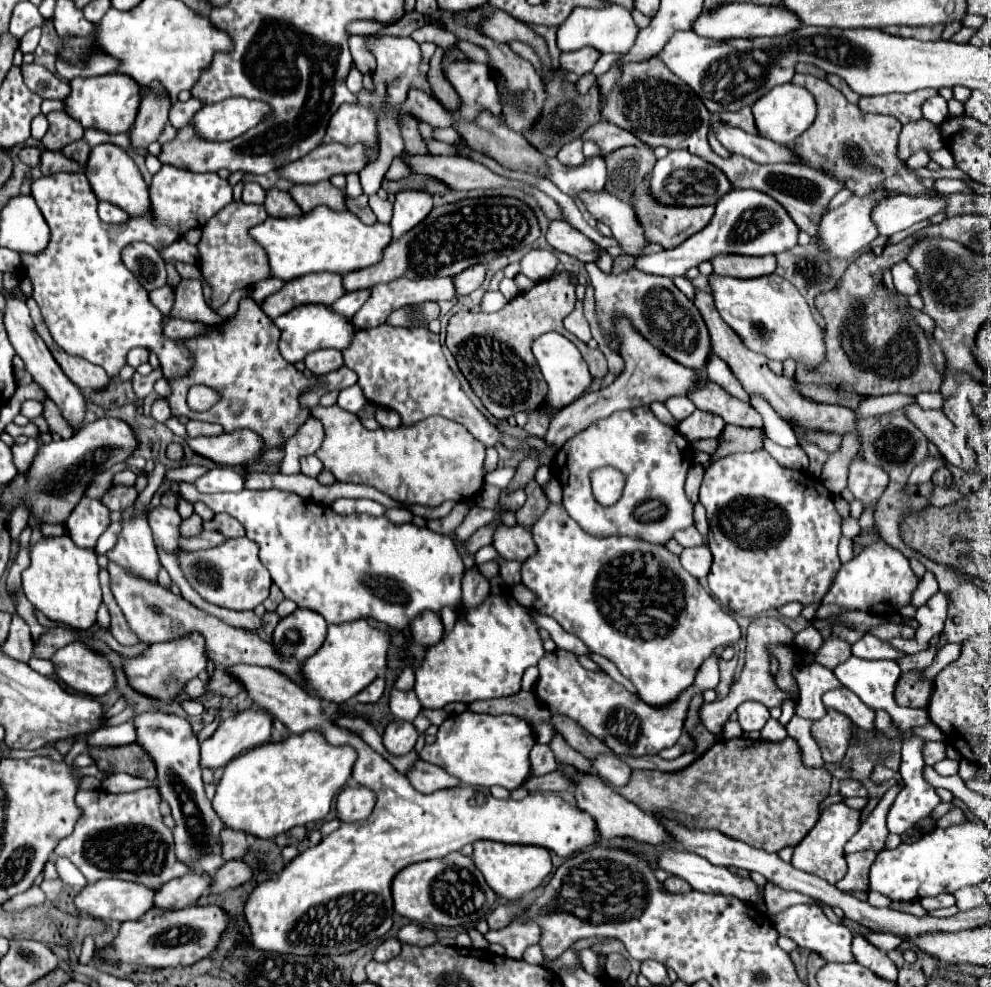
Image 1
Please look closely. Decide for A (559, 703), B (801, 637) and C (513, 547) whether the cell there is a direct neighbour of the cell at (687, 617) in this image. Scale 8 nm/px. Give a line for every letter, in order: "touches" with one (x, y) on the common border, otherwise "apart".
A: touches (681, 692)
B: apart
C: touches (535, 545)

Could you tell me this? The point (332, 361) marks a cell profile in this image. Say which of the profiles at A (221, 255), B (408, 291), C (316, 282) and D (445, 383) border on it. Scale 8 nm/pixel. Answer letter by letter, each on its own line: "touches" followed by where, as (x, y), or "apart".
A: apart
B: apart
C: apart
D: touches (342, 357)

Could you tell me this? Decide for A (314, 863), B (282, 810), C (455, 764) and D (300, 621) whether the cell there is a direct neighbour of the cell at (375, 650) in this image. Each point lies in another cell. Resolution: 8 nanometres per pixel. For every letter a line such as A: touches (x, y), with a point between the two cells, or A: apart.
A: touches (312, 693)
B: apart
C: apart
D: touches (321, 645)

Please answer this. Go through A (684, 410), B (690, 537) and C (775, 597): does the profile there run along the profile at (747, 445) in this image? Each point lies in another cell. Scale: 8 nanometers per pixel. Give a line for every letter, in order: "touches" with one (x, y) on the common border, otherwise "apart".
A: apart
B: apart
C: touches (737, 452)

